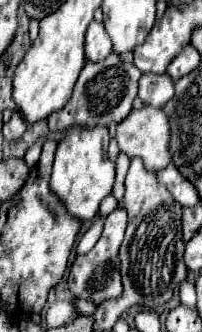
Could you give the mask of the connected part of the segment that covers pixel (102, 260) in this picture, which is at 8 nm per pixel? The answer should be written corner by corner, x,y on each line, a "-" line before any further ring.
117,207
111,215
107,215
107,219
103,223
103,233
101,233
97,245
87,255
75,257
67,283
69,283
69,291
77,299
99,305
99,303
105,303
107,299
119,299
119,295
123,295
123,283
121,283
121,275
119,275
119,247
123,241
125,227
127,227
127,213
123,211
123,207

